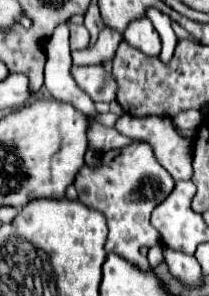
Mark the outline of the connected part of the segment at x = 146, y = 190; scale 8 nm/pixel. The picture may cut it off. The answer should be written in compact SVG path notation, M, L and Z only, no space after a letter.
M131 143L123 149L119 149L119 155L113 157L113 161L109 163L109 159L103 155L103 165L99 169L91 169L89 165L85 165L77 179L75 179L75 189L79 193L79 201L87 207L93 207L97 211L101 211L107 219L107 227L109 227L109 237L107 237L107 243L105 243L105 249L109 253L117 253L121 257L125 257L127 261L135 263L137 267L145 269L147 267L147 257L143 257L139 253L139 249L145 245L157 245L161 241L161 235L157 233L157 229L153 229L149 217L151 217L151 211L155 209L155 205L159 205L173 189L173 179L171 175L159 165L155 153L147 147L147 143Z

